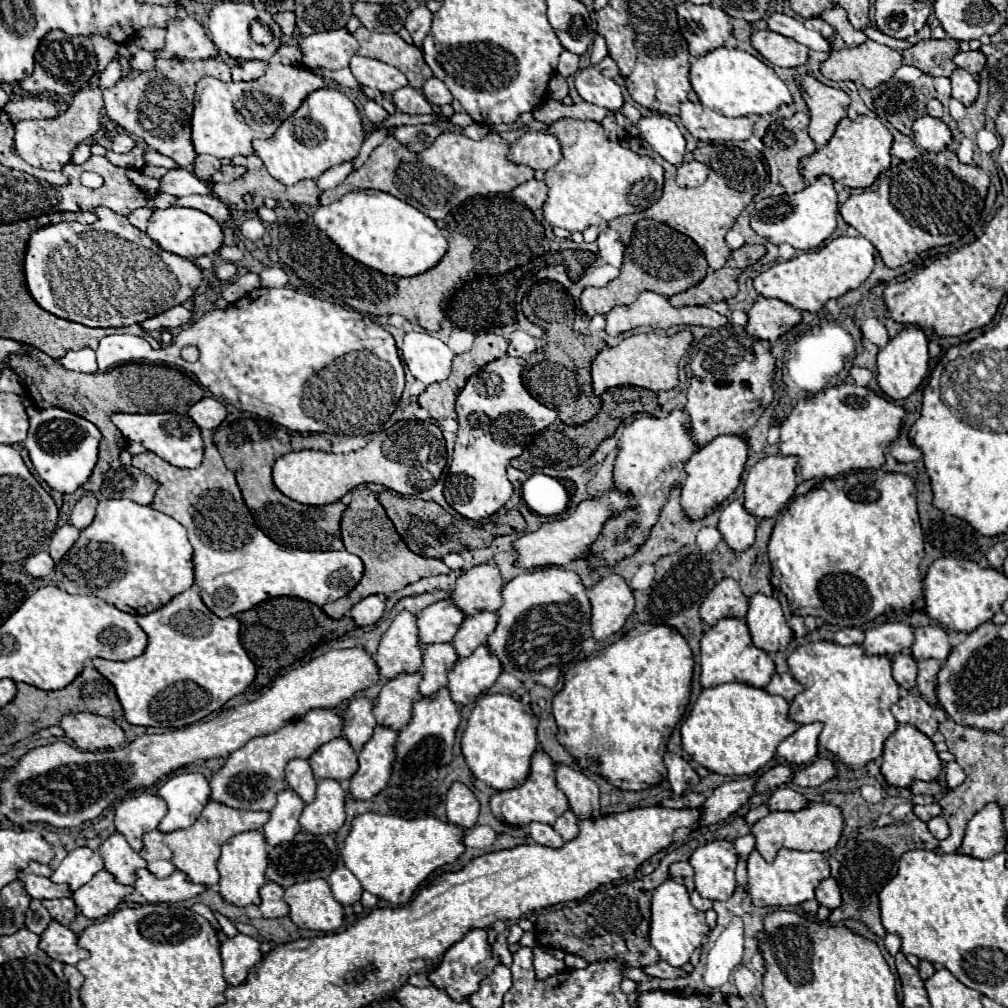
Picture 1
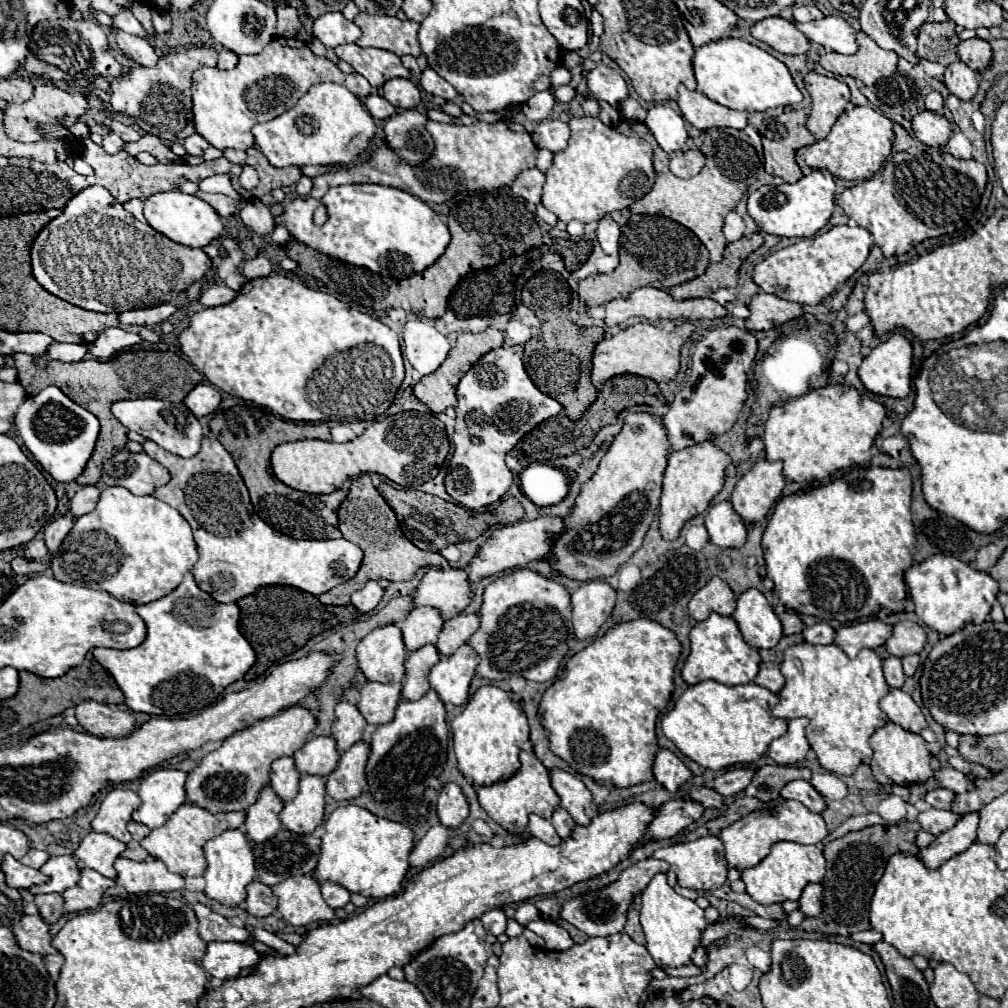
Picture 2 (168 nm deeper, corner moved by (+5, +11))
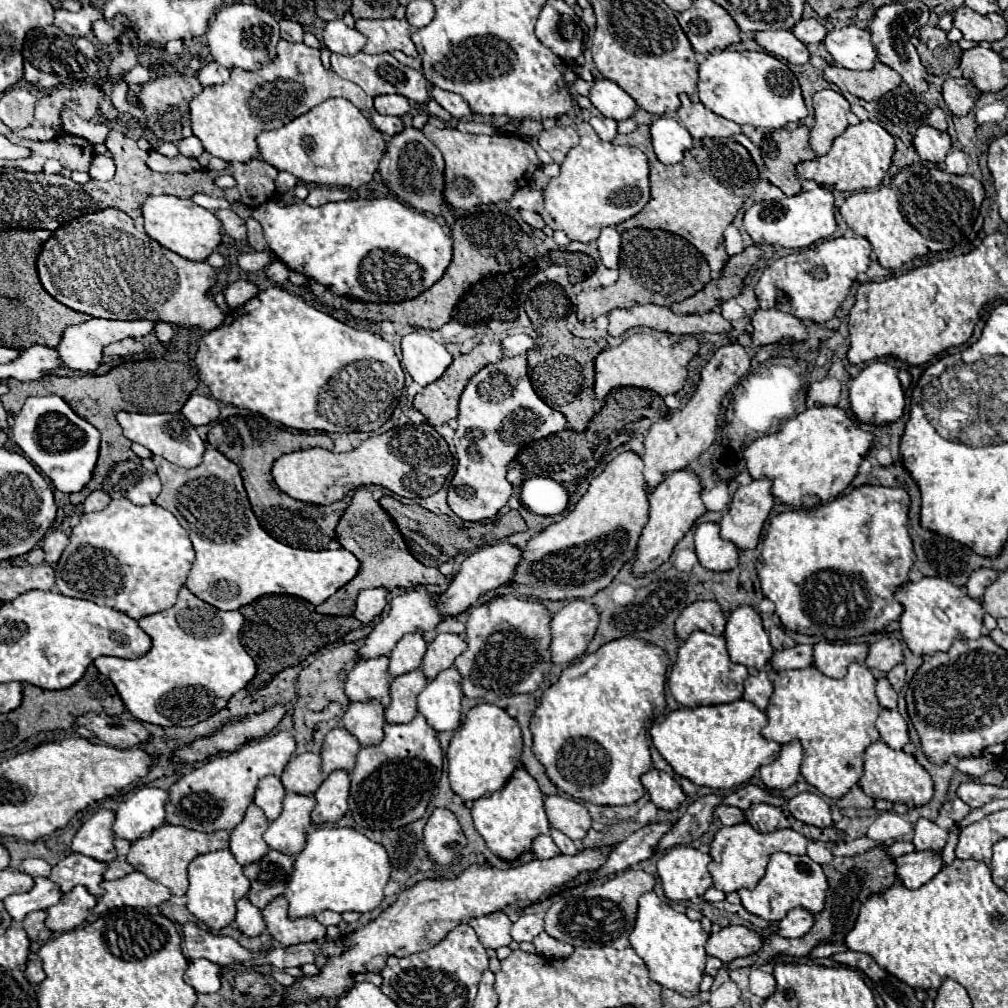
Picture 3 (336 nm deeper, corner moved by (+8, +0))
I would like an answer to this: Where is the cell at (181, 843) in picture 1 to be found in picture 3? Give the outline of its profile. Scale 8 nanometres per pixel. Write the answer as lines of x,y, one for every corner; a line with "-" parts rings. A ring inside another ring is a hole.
163,824
157,828
151,836
139,838
131,844
131,850
127,854
127,860
135,866
135,870
147,874
151,880
167,886
175,896
181,896
189,888
189,878
187,878
187,868
191,860
199,854
215,852
221,848
229,848
229,832
227,830
215,830
215,832
197,832
185,826
173,826
173,824

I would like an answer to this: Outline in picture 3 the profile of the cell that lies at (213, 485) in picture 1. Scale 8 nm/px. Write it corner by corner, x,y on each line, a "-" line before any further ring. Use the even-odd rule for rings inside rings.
207,446
205,454
203,454
203,462
195,468
179,468
171,462
167,462
161,456
151,456
151,460
157,466
157,474
163,482
163,490
161,494
155,498
155,504
159,504
161,508
169,510
179,522
181,526
189,532
197,560
187,576
187,588
201,598
203,602
219,608
219,610
239,610
245,604
251,604
253,600
265,596
265,594
289,594
289,596
297,596
303,598
311,604
321,604
325,602
329,596
333,596
341,586
345,586
359,570
359,560
345,548
339,550
299,550
299,548
291,548
285,546
281,542
277,542
275,538
271,538
257,522
241,476
239,476
239,468
227,460
221,452
217,452
215,448

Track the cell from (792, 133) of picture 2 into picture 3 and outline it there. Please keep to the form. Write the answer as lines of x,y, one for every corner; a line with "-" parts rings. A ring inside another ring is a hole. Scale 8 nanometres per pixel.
795,126
793,130
773,130
761,142
761,156
767,166
767,180
781,188
785,196
797,194
801,180
797,178
795,166
815,158
815,152
809,148
809,128

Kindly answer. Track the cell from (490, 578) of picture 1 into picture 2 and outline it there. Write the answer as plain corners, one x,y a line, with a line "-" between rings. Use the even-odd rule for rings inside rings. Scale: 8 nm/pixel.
430,569
412,593
414,607
434,607
446,617
456,617
472,601
464,569

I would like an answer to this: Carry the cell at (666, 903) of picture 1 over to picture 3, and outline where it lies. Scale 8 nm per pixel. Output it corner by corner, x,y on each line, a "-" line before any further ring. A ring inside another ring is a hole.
645,892
639,898
639,912
635,928
629,936
635,952
645,960
651,980
671,988
683,996
695,996
705,968
705,942
709,934
697,920
689,920
683,912
673,910
655,892

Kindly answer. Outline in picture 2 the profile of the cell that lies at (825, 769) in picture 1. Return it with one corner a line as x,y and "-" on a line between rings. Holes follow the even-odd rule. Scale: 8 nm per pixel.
766,765
754,773
750,785
744,789
746,795
756,797
760,801
774,801
780,799
780,789
796,779
810,779
808,769
798,767
784,767
784,765

